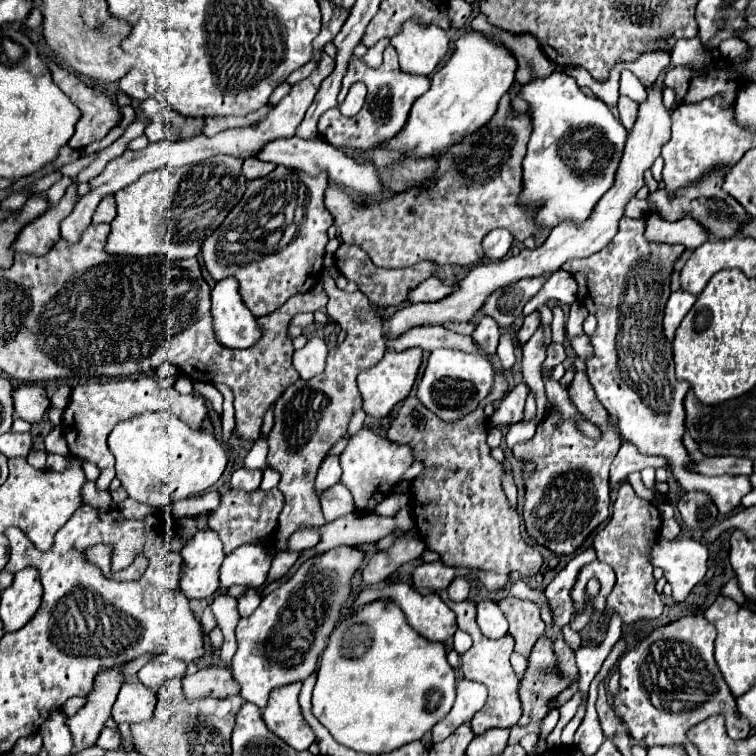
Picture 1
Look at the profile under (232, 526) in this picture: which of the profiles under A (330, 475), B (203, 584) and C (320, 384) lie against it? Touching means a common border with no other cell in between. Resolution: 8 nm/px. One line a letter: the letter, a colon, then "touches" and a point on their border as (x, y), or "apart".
A: apart
B: touches (219, 538)
C: touches (280, 511)

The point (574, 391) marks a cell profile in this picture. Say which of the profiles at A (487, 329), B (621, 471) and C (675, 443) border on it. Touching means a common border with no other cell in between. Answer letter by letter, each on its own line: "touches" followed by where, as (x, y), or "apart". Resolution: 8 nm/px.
A: apart
B: touches (611, 464)
C: touches (597, 396)

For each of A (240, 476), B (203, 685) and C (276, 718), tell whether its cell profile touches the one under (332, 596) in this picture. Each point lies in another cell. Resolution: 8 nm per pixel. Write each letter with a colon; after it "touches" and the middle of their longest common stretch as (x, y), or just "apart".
A: apart
B: touches (235, 680)
C: touches (278, 687)

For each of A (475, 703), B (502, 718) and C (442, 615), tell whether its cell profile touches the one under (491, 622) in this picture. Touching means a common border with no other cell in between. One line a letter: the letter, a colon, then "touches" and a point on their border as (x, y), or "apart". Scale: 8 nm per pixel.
A: apart
B: touches (481, 630)
C: apart

